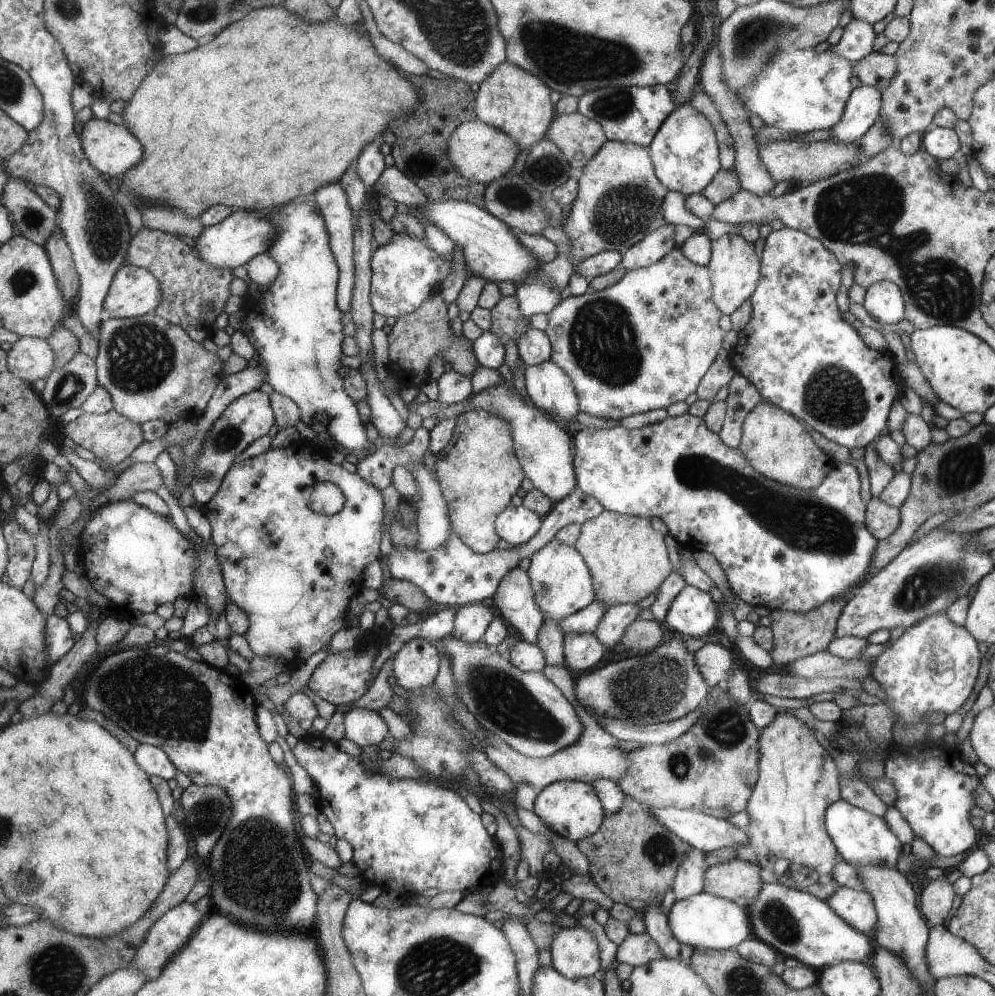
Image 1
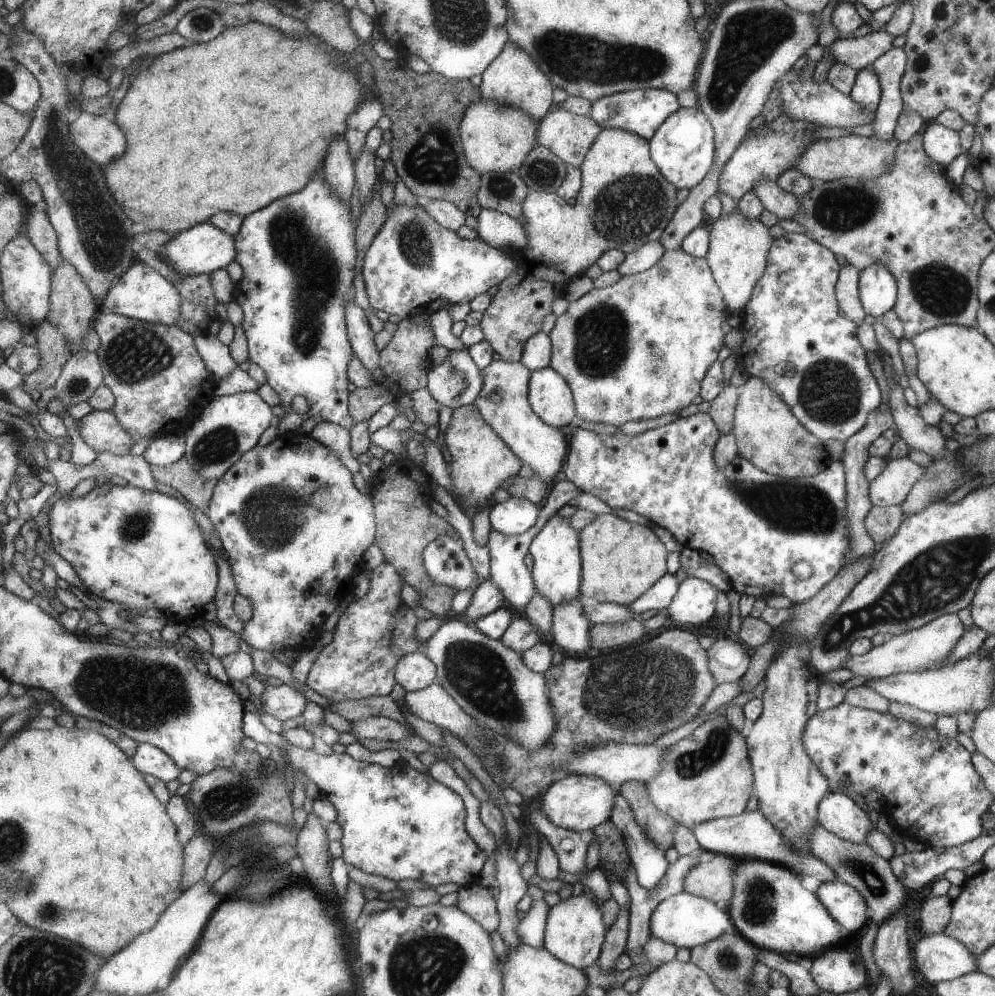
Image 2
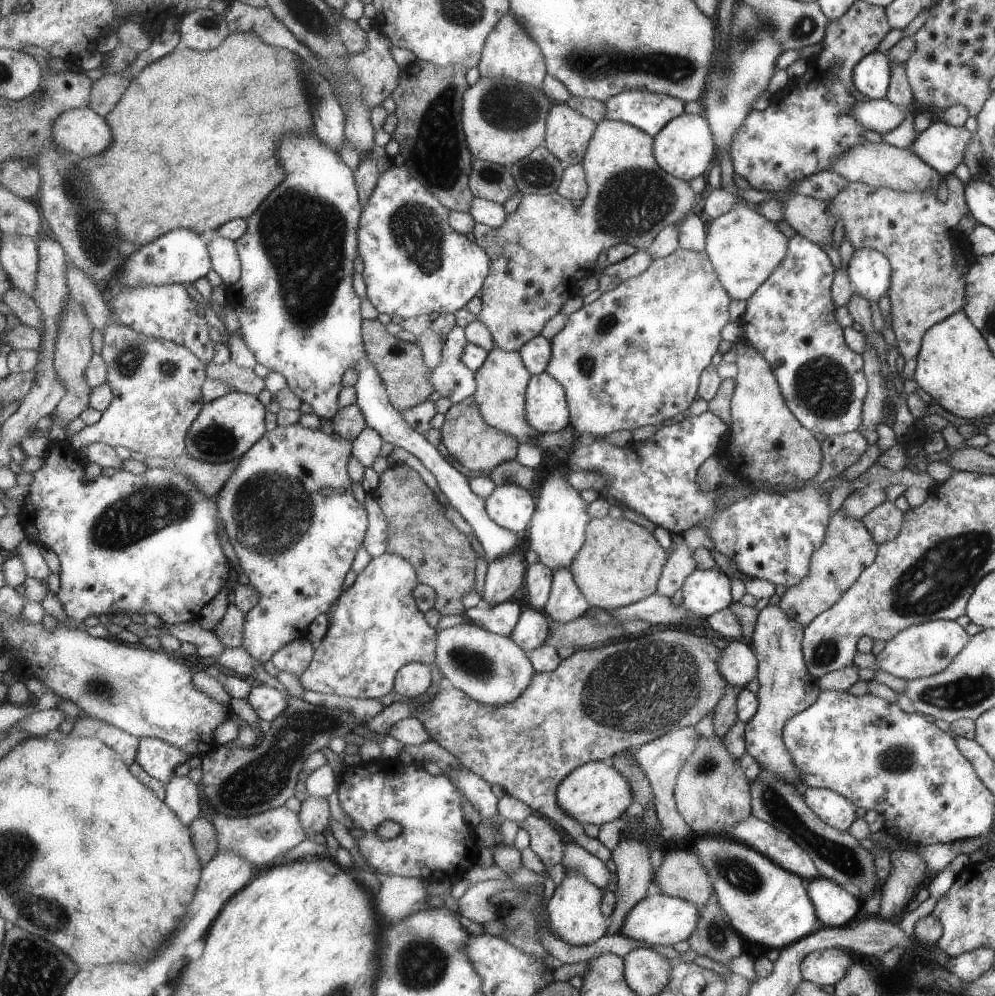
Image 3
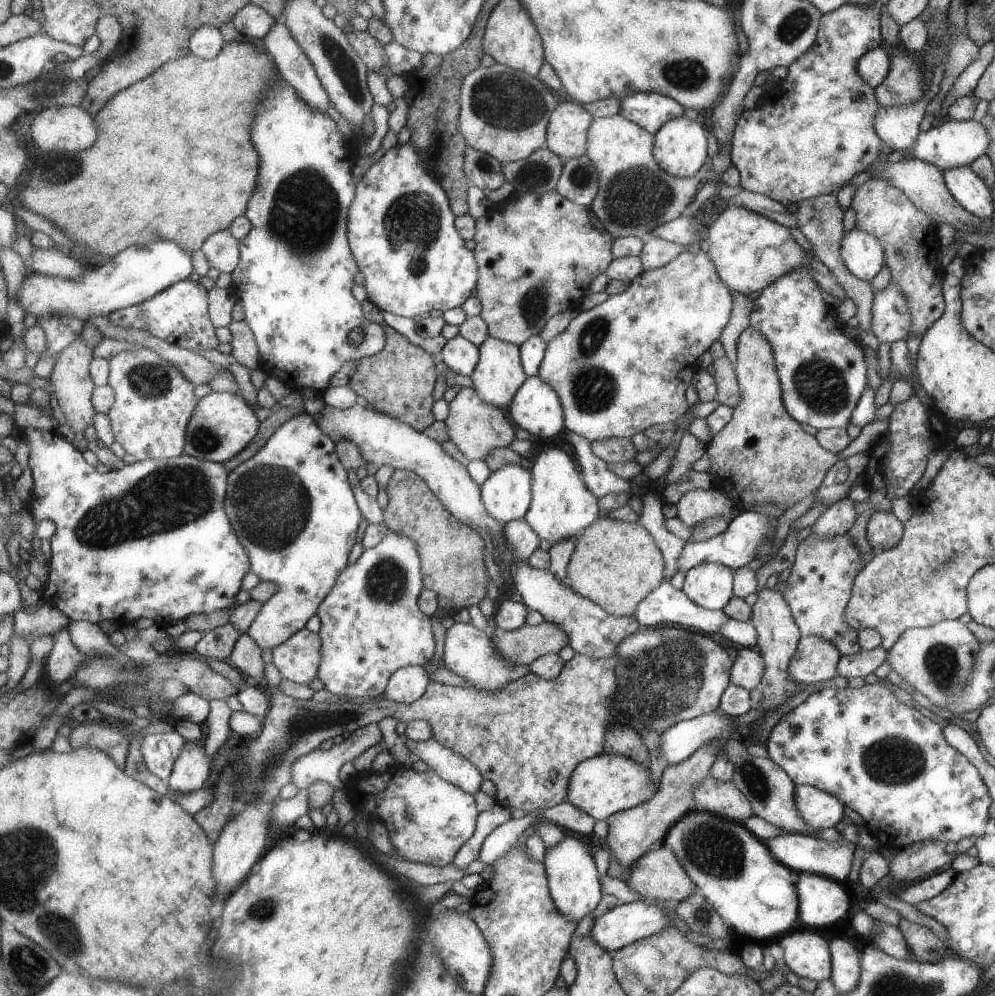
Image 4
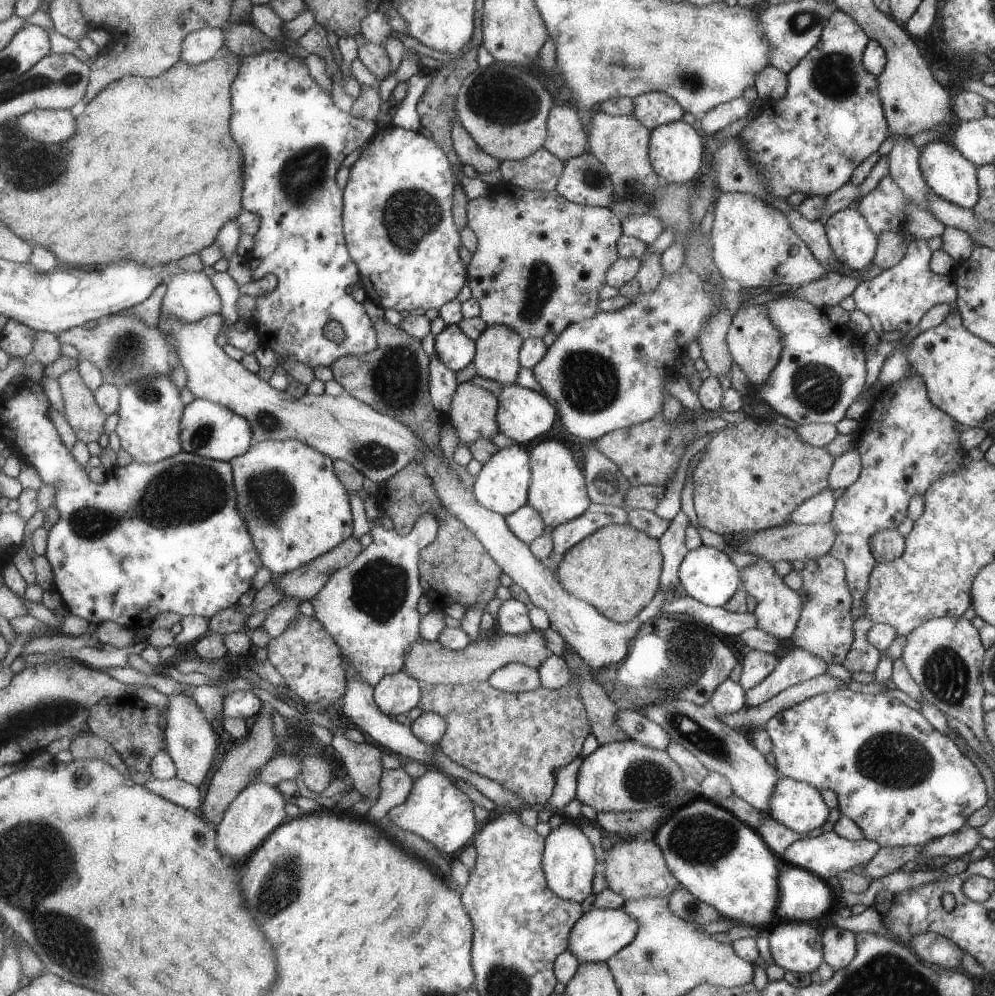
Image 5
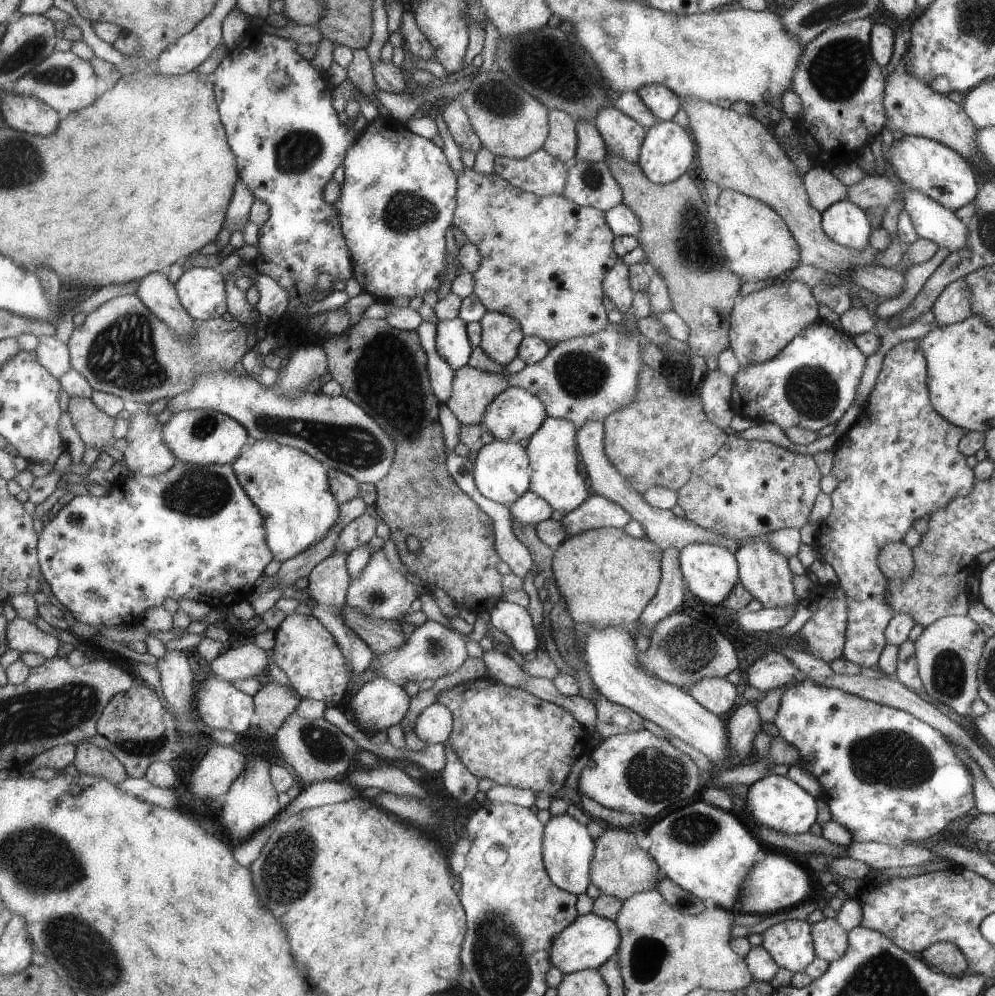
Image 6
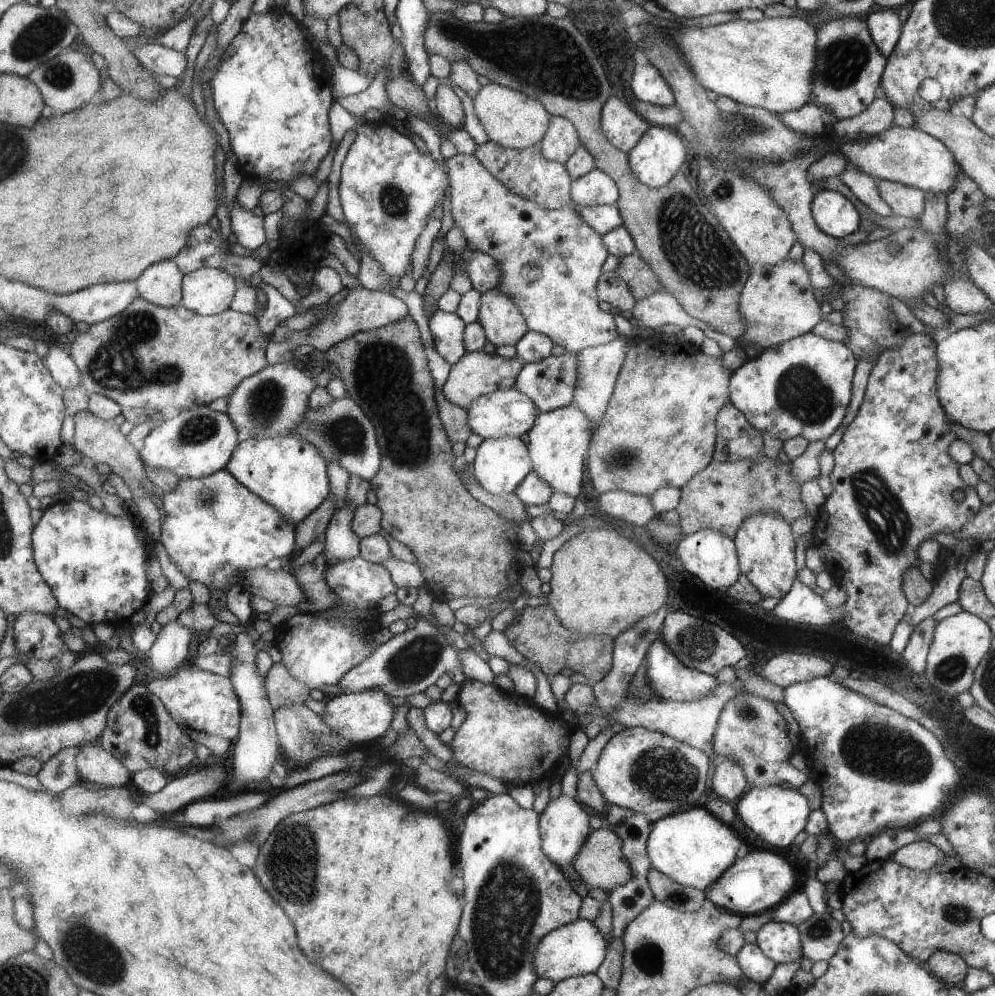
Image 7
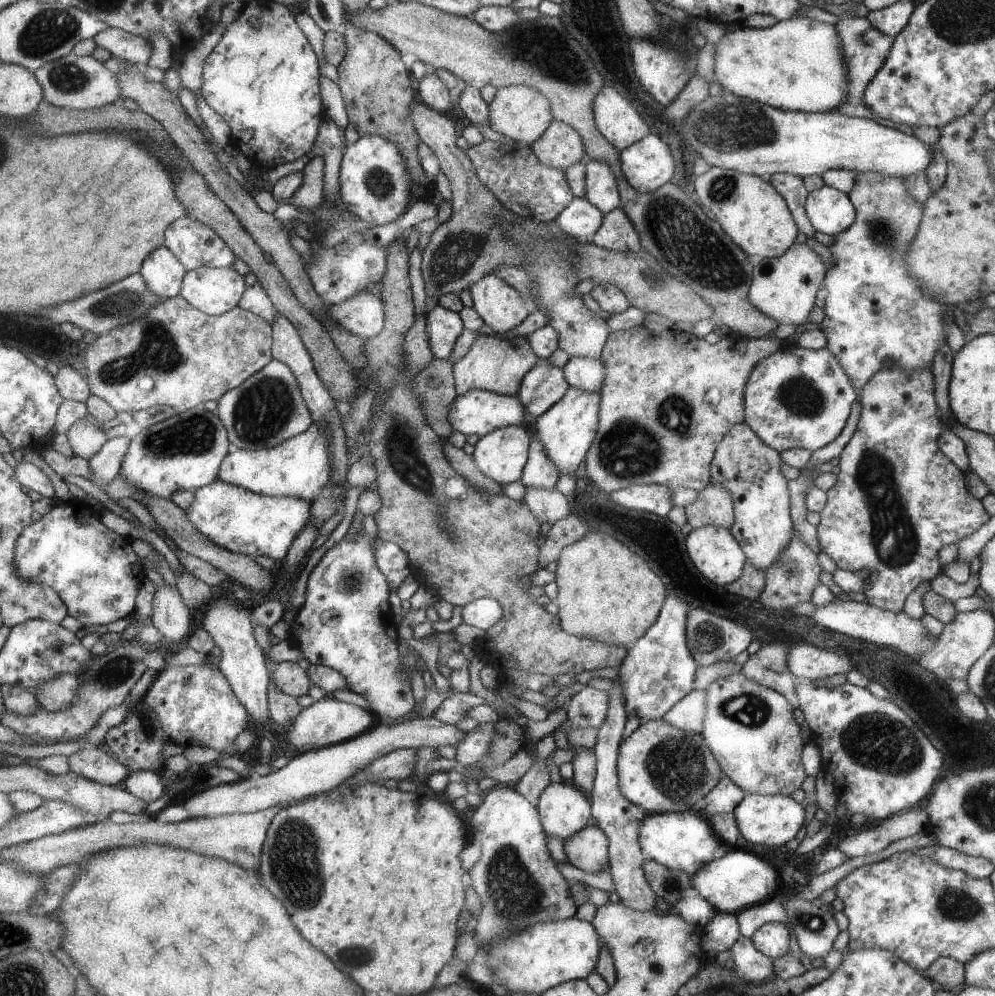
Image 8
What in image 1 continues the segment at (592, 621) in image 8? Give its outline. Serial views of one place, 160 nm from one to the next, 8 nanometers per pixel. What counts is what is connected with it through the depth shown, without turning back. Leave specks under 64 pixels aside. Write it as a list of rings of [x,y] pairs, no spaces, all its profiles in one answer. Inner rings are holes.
[[[603,509],[580,525],[574,546],[591,570],[595,599],[607,608],[639,602],[648,594],[655,593],[659,584],[672,572],[663,535],[651,527],[649,519]]]

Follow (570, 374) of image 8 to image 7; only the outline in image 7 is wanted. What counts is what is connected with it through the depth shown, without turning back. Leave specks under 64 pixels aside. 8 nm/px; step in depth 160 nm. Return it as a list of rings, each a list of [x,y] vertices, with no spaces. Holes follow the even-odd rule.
[[[617,335],[608,343],[594,347],[584,348],[583,351],[576,352],[576,381],[572,392],[572,404],[581,409],[588,416],[592,432],[600,421],[603,411],[606,409],[607,401],[611,396],[616,376],[621,368],[628,342],[632,339]]]

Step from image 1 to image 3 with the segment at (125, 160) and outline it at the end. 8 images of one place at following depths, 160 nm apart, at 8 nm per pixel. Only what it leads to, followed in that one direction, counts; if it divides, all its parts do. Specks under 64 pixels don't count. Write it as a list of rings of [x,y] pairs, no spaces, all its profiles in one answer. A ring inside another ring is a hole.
[[[90,106],[64,112],[55,121],[52,132],[59,149],[80,157],[95,156],[113,142],[113,131],[106,117]]]

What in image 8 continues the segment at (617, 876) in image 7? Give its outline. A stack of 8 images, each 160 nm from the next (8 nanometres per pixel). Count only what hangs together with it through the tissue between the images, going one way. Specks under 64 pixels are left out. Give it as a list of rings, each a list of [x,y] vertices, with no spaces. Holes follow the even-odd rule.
[[[585,825],[563,843],[566,862],[586,873],[608,868],[608,839],[596,826]]]

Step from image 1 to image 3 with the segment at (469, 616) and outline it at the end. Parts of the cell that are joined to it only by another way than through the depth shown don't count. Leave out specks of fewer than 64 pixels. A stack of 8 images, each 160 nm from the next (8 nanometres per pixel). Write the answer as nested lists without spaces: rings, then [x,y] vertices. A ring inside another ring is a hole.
[[[523,534],[521,547],[489,562],[484,584],[484,605],[504,603],[526,582],[528,564],[525,553],[531,549],[527,534]]]

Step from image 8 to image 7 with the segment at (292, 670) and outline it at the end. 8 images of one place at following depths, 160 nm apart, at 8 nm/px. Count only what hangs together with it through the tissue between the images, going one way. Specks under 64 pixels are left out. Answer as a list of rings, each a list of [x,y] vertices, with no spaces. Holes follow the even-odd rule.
[[[283,662],[275,663],[267,672],[266,688],[275,710],[285,705],[304,705],[311,694],[307,684],[295,678]]]

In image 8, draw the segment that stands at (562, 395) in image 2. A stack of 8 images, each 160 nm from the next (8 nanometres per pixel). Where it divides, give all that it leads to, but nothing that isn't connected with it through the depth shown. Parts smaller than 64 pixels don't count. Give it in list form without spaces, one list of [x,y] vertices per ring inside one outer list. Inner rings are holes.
[[[475,389],[467,392],[463,396],[458,396],[450,406],[449,420],[455,431],[464,435],[476,434],[482,438],[493,432],[496,428],[521,424],[525,416],[524,404],[517,396],[502,395],[496,392]]]

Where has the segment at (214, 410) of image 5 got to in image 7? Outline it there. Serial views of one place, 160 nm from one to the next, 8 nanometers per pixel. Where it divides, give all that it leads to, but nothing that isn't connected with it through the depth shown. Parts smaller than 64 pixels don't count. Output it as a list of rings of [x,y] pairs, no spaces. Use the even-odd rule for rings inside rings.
[[[197,404],[190,409],[170,413],[160,425],[151,430],[139,450],[141,460],[147,467],[166,469],[174,472],[180,479],[200,479],[223,470],[231,460],[238,444],[237,427],[229,413],[213,411],[208,405]]]

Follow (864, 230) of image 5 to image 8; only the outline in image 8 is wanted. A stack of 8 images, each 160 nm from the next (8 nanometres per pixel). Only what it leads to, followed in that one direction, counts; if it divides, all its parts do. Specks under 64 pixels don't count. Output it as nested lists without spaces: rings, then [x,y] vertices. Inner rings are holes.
[[[825,184],[808,192],[804,207],[814,230],[823,234],[844,231],[856,216],[855,206],[848,195]]]

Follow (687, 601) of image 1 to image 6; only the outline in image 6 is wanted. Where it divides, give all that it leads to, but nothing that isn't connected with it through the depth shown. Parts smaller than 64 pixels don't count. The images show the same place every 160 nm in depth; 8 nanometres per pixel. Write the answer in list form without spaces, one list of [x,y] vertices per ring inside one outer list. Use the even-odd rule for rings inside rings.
[[[693,541],[680,548],[678,563],[686,590],[699,598],[705,606],[720,604],[739,582],[739,565],[735,554],[727,547],[709,541]]]

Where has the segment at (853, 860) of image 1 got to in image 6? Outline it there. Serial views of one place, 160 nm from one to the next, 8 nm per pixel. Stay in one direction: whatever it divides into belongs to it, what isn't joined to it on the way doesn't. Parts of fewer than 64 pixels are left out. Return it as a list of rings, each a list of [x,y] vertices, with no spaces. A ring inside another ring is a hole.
[[[769,775],[748,786],[746,812],[755,824],[767,827],[782,835],[807,833],[817,818],[816,799],[786,776]]]

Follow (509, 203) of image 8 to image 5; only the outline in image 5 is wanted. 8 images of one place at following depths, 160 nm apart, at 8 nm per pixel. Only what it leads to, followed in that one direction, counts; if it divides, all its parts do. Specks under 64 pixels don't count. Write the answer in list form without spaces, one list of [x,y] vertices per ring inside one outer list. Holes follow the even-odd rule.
[[[544,147],[519,161],[502,161],[500,164],[503,184],[525,190],[553,191],[562,174],[563,164]]]

